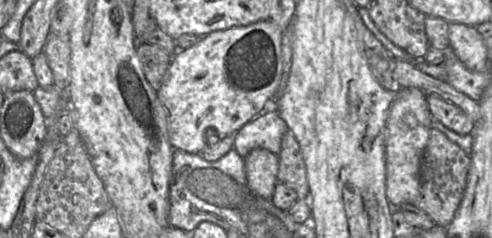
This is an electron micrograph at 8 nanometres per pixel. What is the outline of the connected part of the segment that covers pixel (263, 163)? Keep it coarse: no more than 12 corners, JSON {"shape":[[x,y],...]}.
{"shape":[[256,148],[244,157],[247,184],[271,199],[278,156]]}

